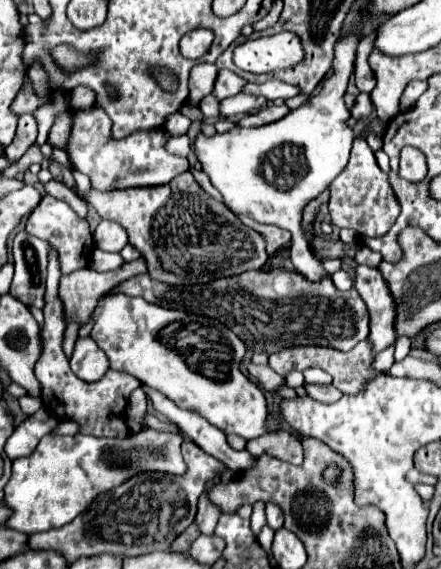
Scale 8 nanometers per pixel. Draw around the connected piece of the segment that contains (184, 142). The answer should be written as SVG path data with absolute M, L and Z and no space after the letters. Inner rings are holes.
M187 134L171 138L167 142L167 152L175 154L175 156L189 156L189 152L191 152L191 138Z

